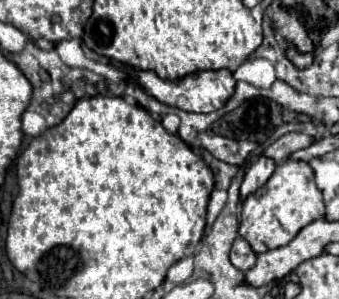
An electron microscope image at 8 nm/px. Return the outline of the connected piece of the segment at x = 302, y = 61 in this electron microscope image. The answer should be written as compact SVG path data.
M288 49L288 51L286 51L286 57L288 57L294 65L298 65L298 67L308 67L308 65L312 63L312 57L314 57L314 55L310 55L310 53L308 53L308 55L302 55L302 53L298 53L296 49Z

